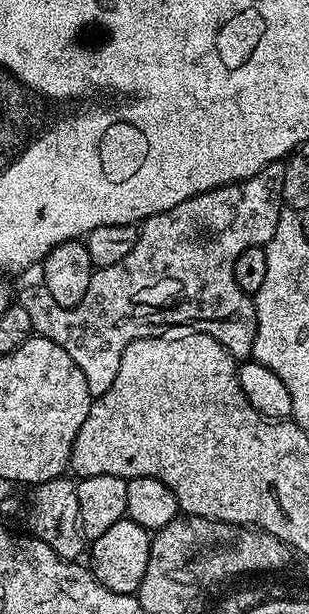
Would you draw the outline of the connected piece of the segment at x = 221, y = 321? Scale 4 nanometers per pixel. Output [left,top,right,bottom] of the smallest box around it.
[17,163,285,398]

